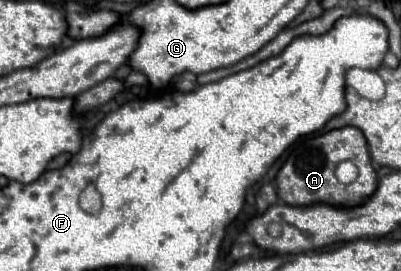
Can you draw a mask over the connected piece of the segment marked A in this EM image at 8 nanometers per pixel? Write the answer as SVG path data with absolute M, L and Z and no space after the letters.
M345 126L319 136L303 136L293 142L287 150L285 164L275 176L275 184L279 198L291 206L309 206L317 202L357 206L377 188L377 174L371 166L365 136L355 126Z

